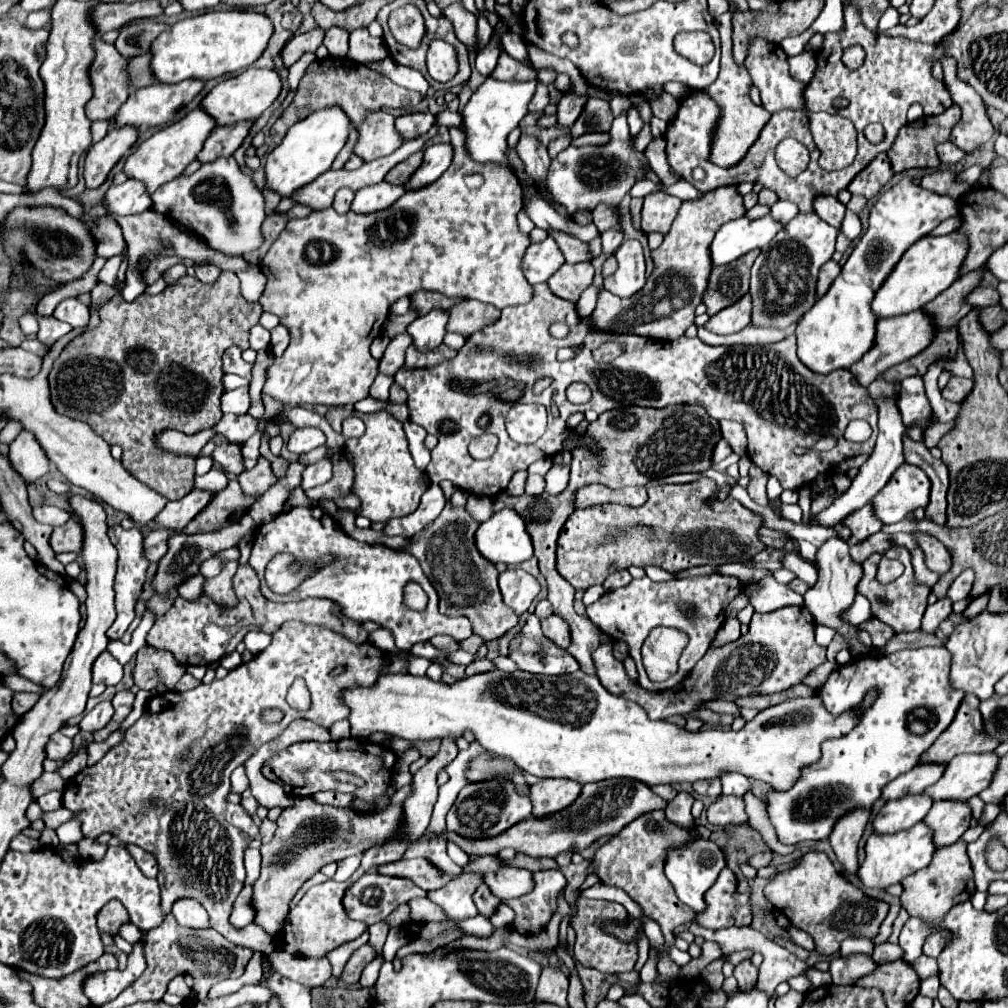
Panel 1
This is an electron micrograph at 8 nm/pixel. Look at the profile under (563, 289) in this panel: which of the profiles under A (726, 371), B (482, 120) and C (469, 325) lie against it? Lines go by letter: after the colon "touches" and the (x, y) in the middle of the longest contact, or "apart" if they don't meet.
A: touches (557, 295)
B: apart
C: apart

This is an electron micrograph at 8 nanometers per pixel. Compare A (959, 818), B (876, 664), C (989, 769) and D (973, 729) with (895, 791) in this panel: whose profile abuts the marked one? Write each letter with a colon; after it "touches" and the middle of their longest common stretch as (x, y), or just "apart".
A: apart
B: touches (897, 777)
C: touches (938, 780)
D: touches (933, 762)

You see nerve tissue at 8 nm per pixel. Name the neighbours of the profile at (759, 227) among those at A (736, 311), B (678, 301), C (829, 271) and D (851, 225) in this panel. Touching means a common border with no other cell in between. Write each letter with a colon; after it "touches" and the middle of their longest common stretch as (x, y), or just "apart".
A: apart
B: touches (715, 235)
C: apart
D: apart

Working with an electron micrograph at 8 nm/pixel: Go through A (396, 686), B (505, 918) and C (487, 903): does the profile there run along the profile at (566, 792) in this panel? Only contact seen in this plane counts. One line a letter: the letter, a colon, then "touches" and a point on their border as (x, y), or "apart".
A: touches (563, 778)
B: apart
C: apart

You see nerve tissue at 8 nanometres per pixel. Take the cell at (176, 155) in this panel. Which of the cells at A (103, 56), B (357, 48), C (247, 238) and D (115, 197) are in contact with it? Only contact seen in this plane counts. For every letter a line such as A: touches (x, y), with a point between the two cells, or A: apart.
A: apart
B: apart
C: touches (166, 182)
D: touches (143, 182)

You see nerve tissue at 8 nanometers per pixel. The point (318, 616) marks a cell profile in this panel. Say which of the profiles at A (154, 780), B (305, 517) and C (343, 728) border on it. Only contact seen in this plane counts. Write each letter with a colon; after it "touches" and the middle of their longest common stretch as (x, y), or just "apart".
A: touches (323, 626)
B: touches (337, 604)
C: apart

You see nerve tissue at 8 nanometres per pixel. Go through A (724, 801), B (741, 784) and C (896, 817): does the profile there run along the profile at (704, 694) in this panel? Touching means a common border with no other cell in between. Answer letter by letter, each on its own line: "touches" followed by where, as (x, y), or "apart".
A: apart
B: apart
C: apart

